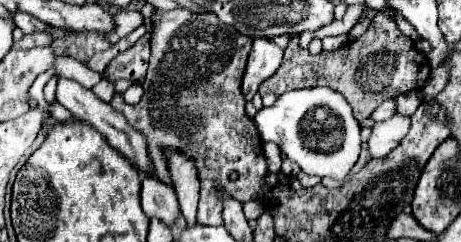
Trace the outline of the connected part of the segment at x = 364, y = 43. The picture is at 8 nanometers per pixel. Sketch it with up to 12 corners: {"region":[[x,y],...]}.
{"region":[[386,16],[332,52],[298,36],[258,93],[342,92],[358,122],[418,90],[428,62]]}

